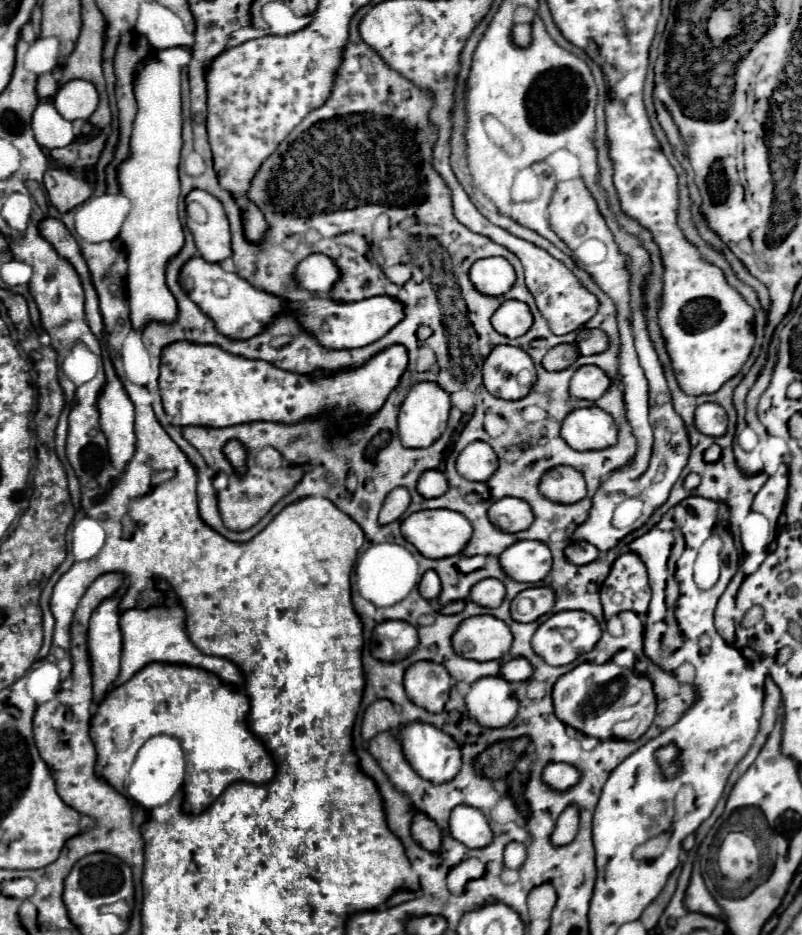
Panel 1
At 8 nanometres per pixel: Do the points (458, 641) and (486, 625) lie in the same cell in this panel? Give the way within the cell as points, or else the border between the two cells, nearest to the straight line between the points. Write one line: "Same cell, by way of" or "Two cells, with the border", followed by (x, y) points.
Same cell, by way of (471, 630)

